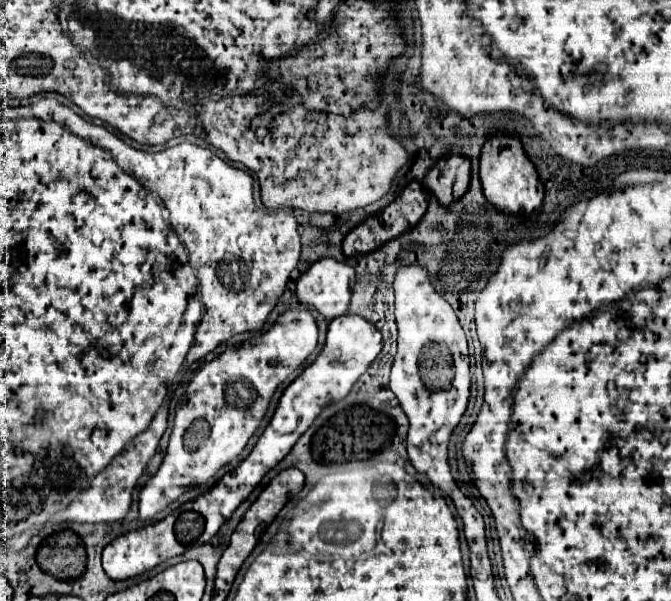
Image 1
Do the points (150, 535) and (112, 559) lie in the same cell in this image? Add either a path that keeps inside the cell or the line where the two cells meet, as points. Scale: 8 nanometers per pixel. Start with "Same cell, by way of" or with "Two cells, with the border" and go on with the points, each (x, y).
Same cell, by way of (127, 566)

